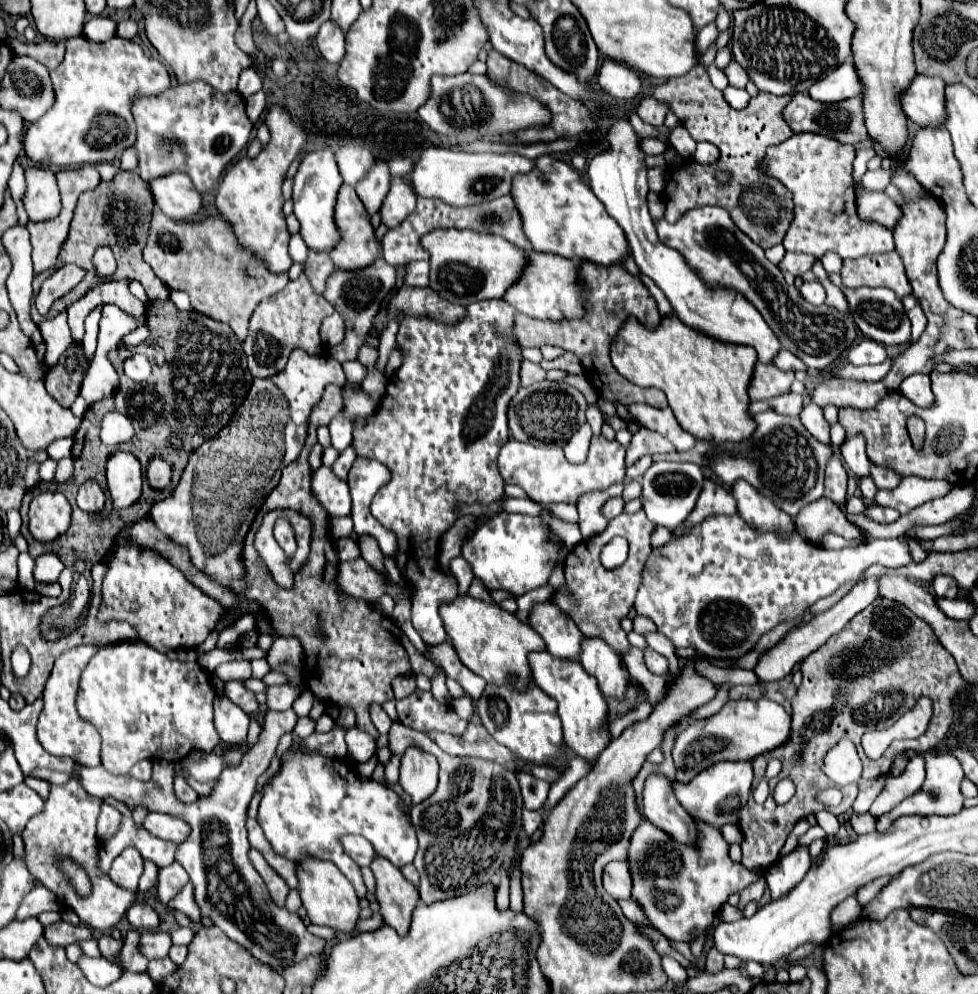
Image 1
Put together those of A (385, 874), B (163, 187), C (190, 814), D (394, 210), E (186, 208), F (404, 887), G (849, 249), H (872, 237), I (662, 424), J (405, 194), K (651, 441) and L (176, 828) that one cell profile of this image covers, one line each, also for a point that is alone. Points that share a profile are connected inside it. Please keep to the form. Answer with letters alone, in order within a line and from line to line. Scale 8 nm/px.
A F
B E
C
D J
G H
I
K
L

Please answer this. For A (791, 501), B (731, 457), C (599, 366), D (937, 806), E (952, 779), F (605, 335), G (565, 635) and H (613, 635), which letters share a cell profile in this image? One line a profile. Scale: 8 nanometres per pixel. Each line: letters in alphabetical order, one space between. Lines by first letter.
A B
C F
D E
G
H

